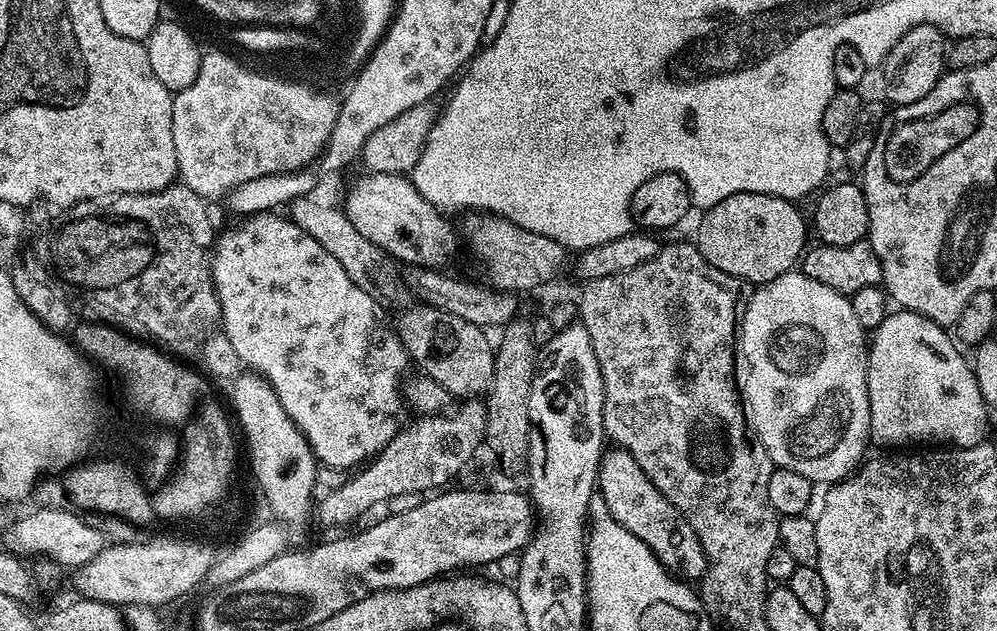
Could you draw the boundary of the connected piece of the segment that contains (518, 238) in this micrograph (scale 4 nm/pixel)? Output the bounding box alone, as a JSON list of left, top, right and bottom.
[462,214,566,294]

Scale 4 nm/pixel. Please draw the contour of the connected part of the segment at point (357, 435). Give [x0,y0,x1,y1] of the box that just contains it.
[212,211,410,469]

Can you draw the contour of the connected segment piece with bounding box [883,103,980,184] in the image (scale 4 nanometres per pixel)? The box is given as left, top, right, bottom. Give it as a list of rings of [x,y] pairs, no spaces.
[[[955,104],[938,115],[926,119],[912,119],[910,122],[895,125],[888,134],[883,162],[890,180],[899,184],[908,184],[917,180],[943,154],[949,153],[955,146],[961,145],[966,138],[974,134],[980,124],[979,109],[975,105]]]

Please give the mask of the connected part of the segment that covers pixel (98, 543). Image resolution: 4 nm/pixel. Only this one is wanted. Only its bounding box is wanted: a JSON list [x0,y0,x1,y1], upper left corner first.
[2,508,106,570]

